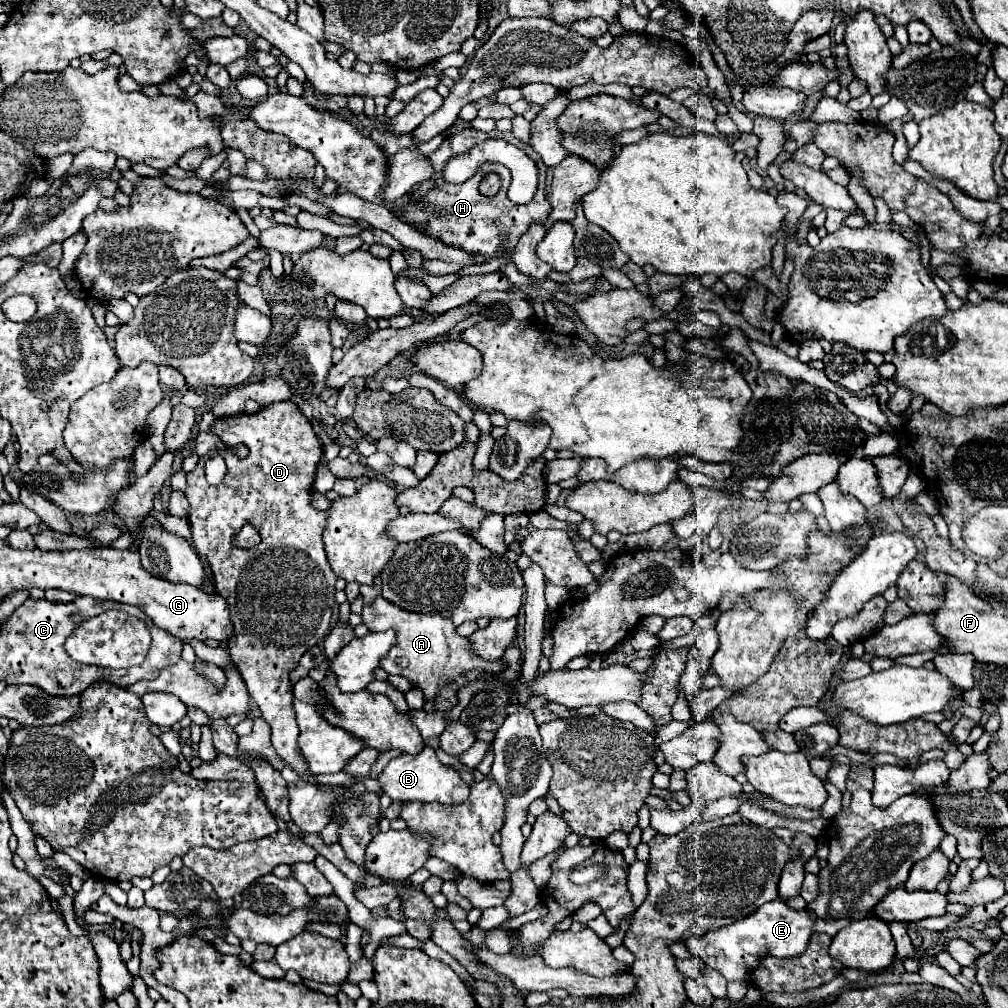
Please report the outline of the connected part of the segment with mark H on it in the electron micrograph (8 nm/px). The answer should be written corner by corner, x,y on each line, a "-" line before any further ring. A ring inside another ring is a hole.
464,130
460,134
454,134
454,136
448,136
442,146
430,154
430,162
434,164
434,178
436,178
436,190
429,190
420,200
413,204
408,204
400,212
400,217
403,221
407,222
413,228
421,230
430,238
436,238
448,246
454,246
454,248
464,248
466,252
480,252
480,254
496,254
498,250
504,250
506,254
512,252
512,246
516,246
516,238
520,238
520,234
524,234
524,230
528,230
528,222
544,222
546,216
548,216
548,204
546,204
546,198
544,198
544,180
546,180
546,164
542,162
540,154
520,142
512,132
490,132
490,134
484,134
484,132
478,132
478,130
-
488,138
502,138
506,142
512,142
514,146
518,146
520,150
524,150
532,160
536,160
538,164
538,170
540,170
540,180
538,180
538,190
532,198
532,202
528,204
512,204
510,198
506,196
508,192
508,186
510,186
510,170
502,164
494,164
494,162
484,162
474,176
470,176
466,182
462,184
452,184
452,182
446,182
444,176
442,176
442,170
446,166
448,160
460,156
460,154
466,154
470,148
474,148
476,144
488,140
-
486,172
496,172
502,180
502,188
496,196
492,198
486,198
478,192
478,184
482,180
482,176

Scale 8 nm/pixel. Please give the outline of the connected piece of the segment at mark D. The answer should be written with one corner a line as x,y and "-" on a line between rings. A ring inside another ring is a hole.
276,402
264,406
260,412
248,416
230,416
220,418
212,432
220,436
224,448
214,452
226,462
226,476
218,486
210,486
204,476
204,464
208,456
200,458
198,466
188,472
186,496
190,502
188,522
194,534
194,548
198,556
204,556
214,580
214,592
228,602
230,620
234,626
234,636
228,640
228,652
232,662
236,664
240,676
244,678
252,700
258,704
262,718
272,728
272,746
284,758
288,766
292,766
300,774
310,774
308,766
304,766
304,758
300,758
300,750
296,750
298,726
292,710
292,688
290,688
290,672
298,666
298,660
306,650
316,646
330,628
332,608
334,608
334,584
336,574
328,566
324,554
324,512
310,506
310,488
316,472
316,464
322,458
322,448
310,420
302,416
296,404
292,402
-
234,446
246,446
248,456
238,458
234,454
-
244,524
250,524
260,534
260,544
252,548
234,546
234,536
242,530

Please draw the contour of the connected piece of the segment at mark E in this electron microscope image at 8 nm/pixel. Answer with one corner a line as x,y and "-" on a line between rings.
776,900
776,902
766,902
754,914
742,918
740,922
712,930
698,938
688,938
686,944
694,956
698,956
708,966
720,970
728,982
732,980
750,982
748,972
752,966
758,964
762,956
772,954
776,958
790,958
804,952
804,948
808,946
808,938
812,934
814,920
816,920
814,914
808,914
808,910
798,912
784,906
782,900

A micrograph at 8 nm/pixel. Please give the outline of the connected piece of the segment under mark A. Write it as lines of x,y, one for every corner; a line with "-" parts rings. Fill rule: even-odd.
376,596
374,602
366,604
362,610
362,624
370,630
370,632
378,632
378,630
394,630
396,632
396,644
390,648
390,652
380,660
380,666
388,672
388,674
400,674
404,678
408,678
410,682
418,682
424,700
442,700
444,704
434,704
434,708
438,712
448,712
450,710
450,688
440,686
442,676
446,678
456,678
458,674
462,674
462,670
506,670
506,664
502,660
482,660
476,658
476,654
470,652
468,640
462,638
456,630
454,624
448,622
448,618
440,618
436,614
416,614
416,612
406,612
398,606
394,606
392,602
384,600
382,596

